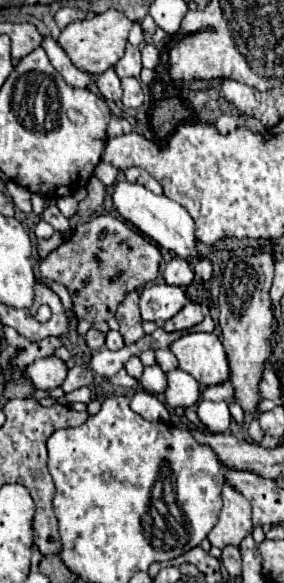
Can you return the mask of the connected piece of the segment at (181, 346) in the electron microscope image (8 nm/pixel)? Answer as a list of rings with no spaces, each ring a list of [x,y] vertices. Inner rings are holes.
[[[189,332],[171,344],[179,368],[189,372],[201,386],[221,384],[229,378],[227,354],[221,340],[209,332]]]

